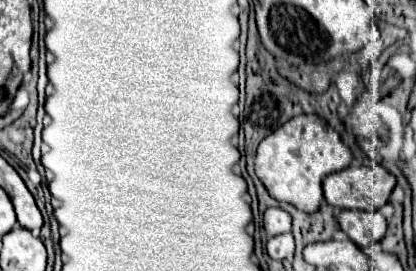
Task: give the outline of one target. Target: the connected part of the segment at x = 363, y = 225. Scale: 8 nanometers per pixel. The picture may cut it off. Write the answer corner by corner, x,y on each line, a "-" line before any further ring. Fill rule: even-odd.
343,209
337,215
339,227
349,235
359,247
375,245
383,239
387,231
387,221
379,211
347,211

